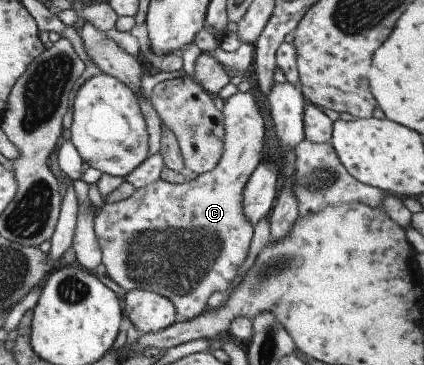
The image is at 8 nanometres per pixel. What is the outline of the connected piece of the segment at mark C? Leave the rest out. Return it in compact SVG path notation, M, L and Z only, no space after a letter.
M236 92L223 102L221 110L223 114L223 150L221 150L221 158L219 162L215 164L215 168L209 172L203 172L197 174L194 179L189 181L183 181L179 184L171 184L161 179L151 182L143 187L133 190L131 196L127 196L125 200L119 200L119 202L107 202L105 206L99 209L99 214L94 216L93 219L93 232L95 232L95 238L97 238L97 244L101 248L101 264L105 267L107 276L115 282L119 287L126 291L132 291L135 289L148 290L167 298L173 308L175 308L175 316L177 320L184 321L199 316L201 312L207 308L207 299L212 292L225 292L235 276L237 276L237 270L245 258L247 258L247 251L249 250L249 243L252 237L252 226L249 224L249 218L243 213L243 187L247 182L251 172L255 170L255 166L259 163L261 148L263 148L263 136L265 136L265 122L263 122L263 116L261 116L261 108L257 104L257 98L249 92L241 93Z

